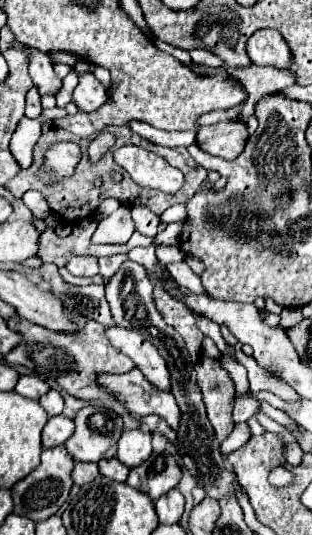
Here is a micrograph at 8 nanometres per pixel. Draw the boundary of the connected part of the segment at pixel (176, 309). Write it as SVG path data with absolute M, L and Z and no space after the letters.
M156 282L156 286L154 286L154 302L156 302L156 308L164 316L166 324L174 326L178 330L178 334L184 338L186 350L188 350L192 362L196 362L196 356L198 356L198 352L202 348L204 334L196 326L194 314L182 302L174 300L172 296L168 296L160 284L162 282Z

